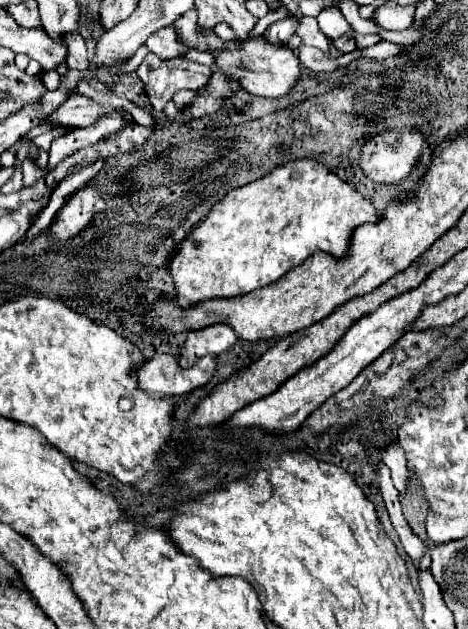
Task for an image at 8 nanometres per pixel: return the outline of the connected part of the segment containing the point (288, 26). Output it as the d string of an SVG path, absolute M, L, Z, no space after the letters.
M291 17L281 19L281 21L275 21L273 25L269 25L269 27L265 29L263 39L265 39L267 43L271 43L271 45L285 45L285 43L291 39L291 35L295 33L297 25L299 25L299 23L297 23L295 19L291 19Z

